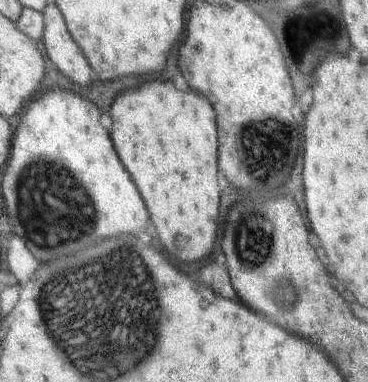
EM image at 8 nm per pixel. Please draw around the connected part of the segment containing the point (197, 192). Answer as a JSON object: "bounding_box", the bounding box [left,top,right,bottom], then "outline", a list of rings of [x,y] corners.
{"bounding_box":[113,81,219,263],"outline":[[[149,81],[139,89],[123,93],[113,107],[115,131],[113,139],[121,149],[121,159],[137,181],[137,189],[149,201],[153,225],[159,241],[179,263],[193,263],[205,259],[217,235],[219,219],[219,183],[217,183],[217,127],[215,111],[209,101],[193,91],[179,91],[171,81]]]}

